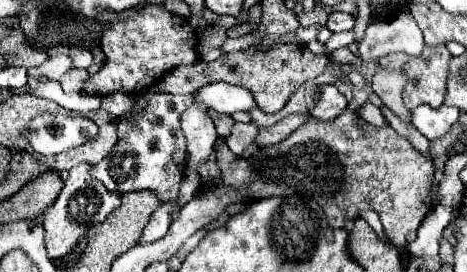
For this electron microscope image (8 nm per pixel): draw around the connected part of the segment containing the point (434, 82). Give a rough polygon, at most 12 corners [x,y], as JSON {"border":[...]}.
{"border":[[425,47],[419,57],[389,53],[379,63],[407,75],[403,103],[439,109],[451,53]]}

